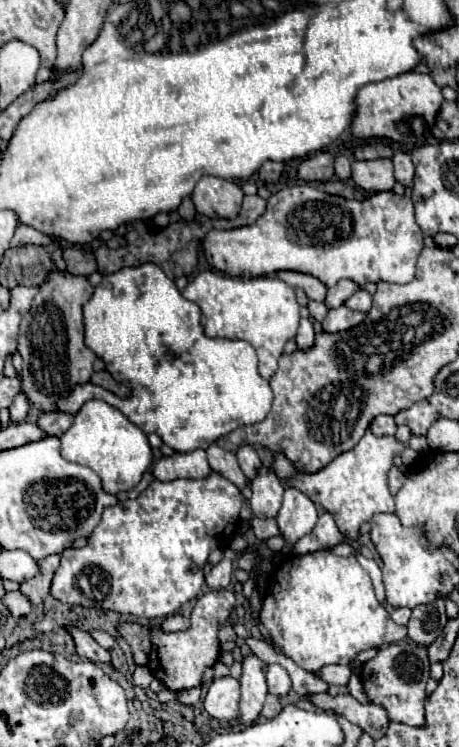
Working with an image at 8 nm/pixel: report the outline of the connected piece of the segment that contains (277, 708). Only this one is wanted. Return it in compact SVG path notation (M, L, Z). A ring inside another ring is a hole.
M269 694L267 696L267 700L265 700L265 706L263 706L263 718L267 718L267 720L271 720L271 718L275 718L275 716L279 716L279 712L283 710L283 706L281 706L281 700L277 698L277 696L273 696L273 694Z

